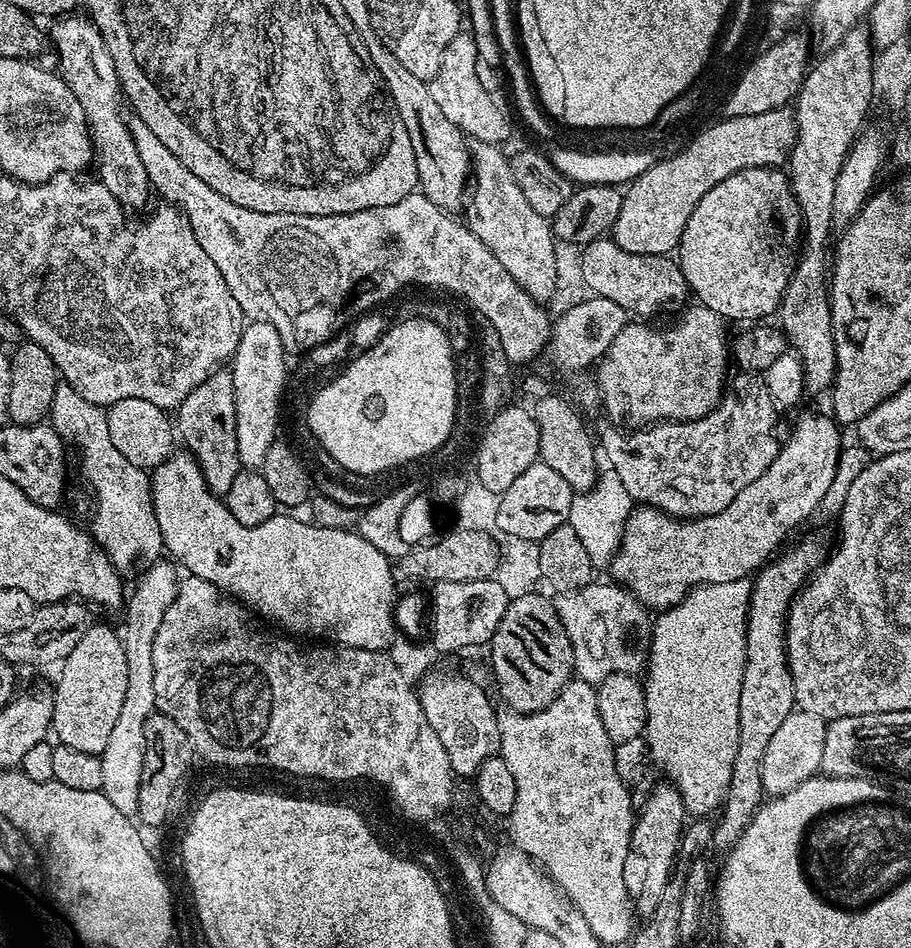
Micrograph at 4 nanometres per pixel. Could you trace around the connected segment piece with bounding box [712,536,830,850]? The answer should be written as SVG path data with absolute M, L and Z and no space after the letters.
M808 536L798 541L785 556L777 555L771 563L759 569L752 580L746 662L742 670L742 694L738 694L738 754L734 754L734 770L730 774L730 786L722 805L724 817L713 827L713 849L727 850L736 844L765 799L762 762L766 746L770 746L770 738L774 738L778 726L782 726L783 720L796 708L786 646L788 609L829 555L830 548Z

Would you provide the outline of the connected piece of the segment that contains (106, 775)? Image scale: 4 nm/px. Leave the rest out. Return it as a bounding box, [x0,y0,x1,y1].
[99,558,181,817]

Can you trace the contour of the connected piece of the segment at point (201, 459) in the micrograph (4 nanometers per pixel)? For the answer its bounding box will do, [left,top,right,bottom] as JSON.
[178,370,242,497]

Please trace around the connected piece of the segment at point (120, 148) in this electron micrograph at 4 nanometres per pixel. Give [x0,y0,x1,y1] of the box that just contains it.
[50,14,150,210]

